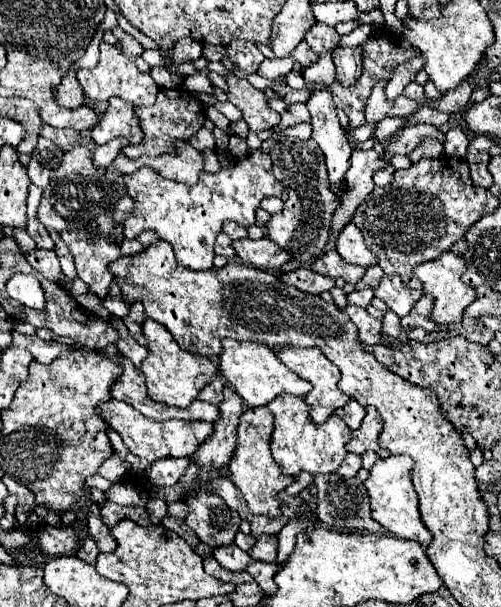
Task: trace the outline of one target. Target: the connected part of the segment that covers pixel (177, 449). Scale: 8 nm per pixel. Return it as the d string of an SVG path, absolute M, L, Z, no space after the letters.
M108 400L104 404L100 404L98 408L98 416L120 434L120 438L124 440L124 446L148 460L150 464L160 460L160 458L170 458L170 456L188 456L190 452L194 452L194 448L198 448L198 444L202 444L202 440L206 440L206 436L212 432L212 422L188 422L188 420L166 420L166 422L156 422L144 414L140 414L136 408L132 408L126 402L118 402L118 400Z

